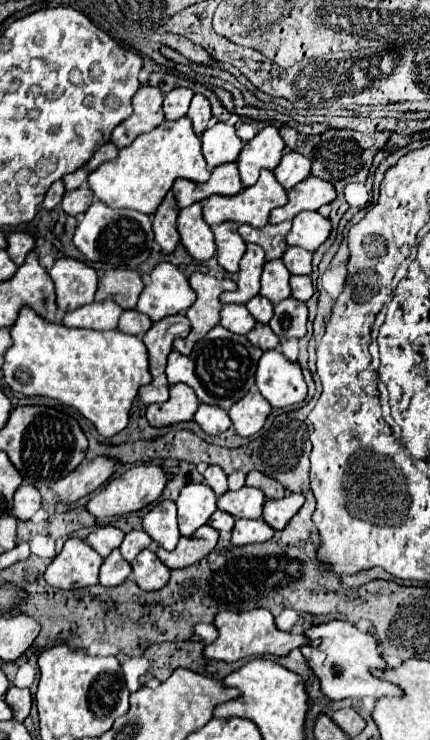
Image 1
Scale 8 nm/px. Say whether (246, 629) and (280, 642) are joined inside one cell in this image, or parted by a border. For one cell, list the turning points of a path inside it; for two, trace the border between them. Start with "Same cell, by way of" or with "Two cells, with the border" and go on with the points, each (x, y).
Same cell, by way of (263, 639)

